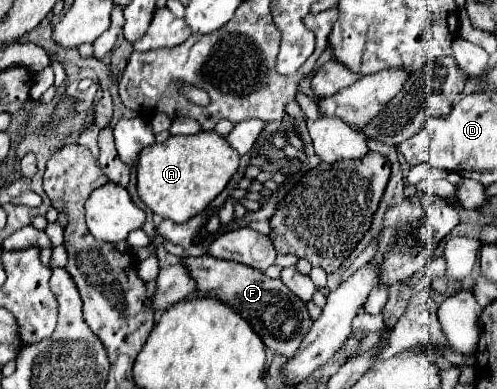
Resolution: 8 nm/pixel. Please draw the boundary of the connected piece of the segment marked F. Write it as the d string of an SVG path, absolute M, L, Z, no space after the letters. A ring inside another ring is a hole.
M209 255L185 257L181 261L197 283L197 297L215 297L223 303L227 301L227 305L235 309L253 327L253 331L261 337L267 349L285 357L293 357L293 353L299 349L299 343L305 337L305 331L311 329L311 321L305 303L293 297L293 293L285 289L281 279L269 279L265 273L249 269L247 265L241 265L237 261L215 259Z

